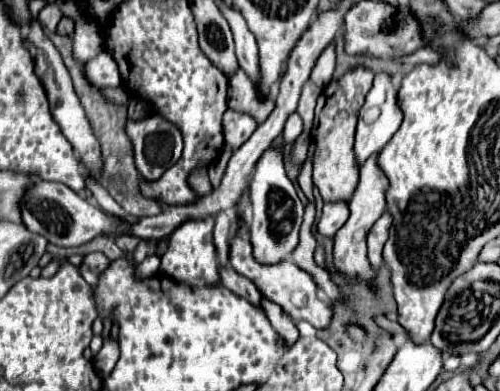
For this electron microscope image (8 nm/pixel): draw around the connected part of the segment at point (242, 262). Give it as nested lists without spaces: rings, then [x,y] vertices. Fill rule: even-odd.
[[[239,222],[235,226],[235,236],[233,236],[233,242],[231,242],[231,256],[229,256],[229,264],[235,272],[241,272],[241,276],[249,276],[249,280],[253,280],[253,284],[257,284],[257,290],[267,298],[267,300],[273,300],[275,304],[281,304],[281,308],[285,308],[285,314],[293,320],[293,324],[305,320],[309,322],[313,328],[317,330],[325,330],[329,324],[331,324],[331,318],[333,318],[333,308],[323,302],[319,296],[317,296],[317,284],[313,280],[313,276],[305,270],[301,270],[299,266],[295,266],[293,262],[285,260],[281,264],[275,264],[275,266],[263,266],[263,264],[257,264],[253,260],[253,254],[251,254],[251,242],[249,238],[245,238],[245,234],[249,232],[247,224]]]

